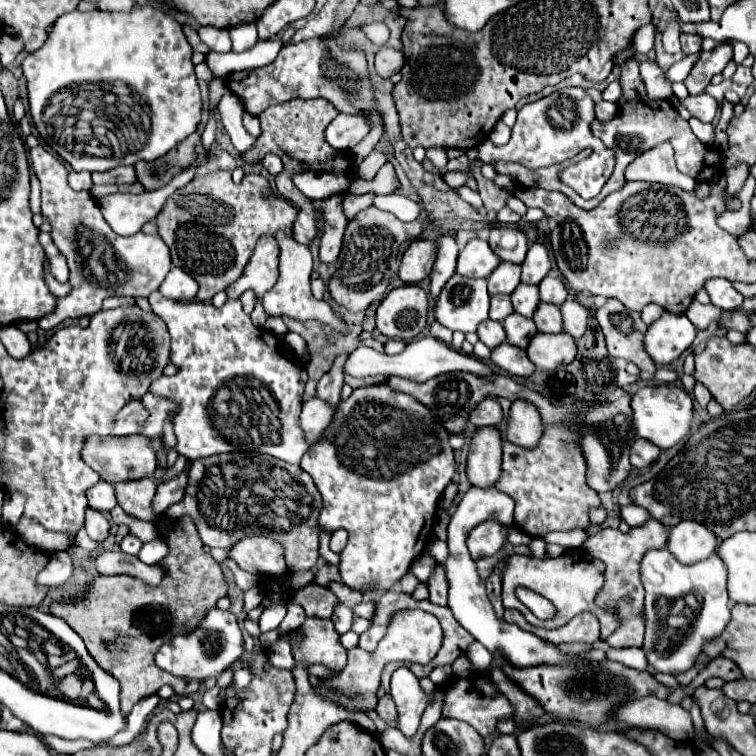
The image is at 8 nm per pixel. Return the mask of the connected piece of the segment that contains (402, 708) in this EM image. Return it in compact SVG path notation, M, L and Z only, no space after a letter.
M405 666L395 670L395 674L391 678L391 696L397 706L397 728L407 738L413 738L419 728L423 710L427 708L427 704L431 702L433 696L423 694L419 680Z

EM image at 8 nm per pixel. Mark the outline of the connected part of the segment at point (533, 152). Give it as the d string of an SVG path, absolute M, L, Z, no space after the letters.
M561 88L561 90L557 90L557 92L553 92L551 96L547 96L547 98L541 98L541 100L537 100L537 102L529 102L529 104L525 104L519 112L517 112L517 122L515 122L515 126L513 126L513 134L511 134L511 140L505 144L505 146L489 146L489 140L485 140L477 150L479 150L479 160L481 162L495 162L495 160L503 160L503 162L517 162L517 164L521 164L521 166L525 166L525 168L541 168L541 166L553 166L553 164L559 164L559 162L563 162L563 160L569 160L569 158L575 158L577 154L579 154L579 150L583 150L583 148L593 148L595 146L595 142L599 142L599 140L595 140L595 136L591 134L591 128L589 128L589 124L593 122L593 118L595 118L595 112L593 112L593 100L589 98L589 94L585 92L585 90L581 90L581 88Z

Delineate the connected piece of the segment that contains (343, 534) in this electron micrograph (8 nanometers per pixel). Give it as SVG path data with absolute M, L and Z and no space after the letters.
M335 530L331 536L331 550L339 554L345 544L347 544L347 530Z

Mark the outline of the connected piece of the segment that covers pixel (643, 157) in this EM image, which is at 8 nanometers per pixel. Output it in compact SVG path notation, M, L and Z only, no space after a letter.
M663 142L653 146L651 150L639 154L625 170L625 180L645 180L645 182L659 182L665 186L679 186L687 192L695 190L697 182L691 176L685 176L677 170L673 158L673 146Z

